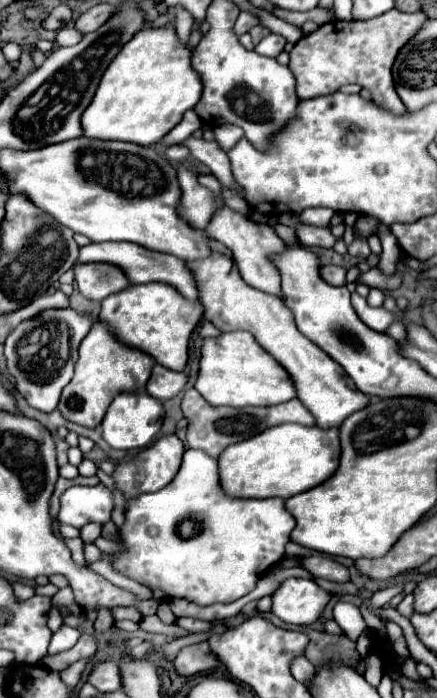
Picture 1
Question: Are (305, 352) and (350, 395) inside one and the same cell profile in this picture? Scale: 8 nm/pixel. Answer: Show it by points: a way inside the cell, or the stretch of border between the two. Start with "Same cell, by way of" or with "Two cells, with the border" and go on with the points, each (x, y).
Same cell, by way of (325, 371)

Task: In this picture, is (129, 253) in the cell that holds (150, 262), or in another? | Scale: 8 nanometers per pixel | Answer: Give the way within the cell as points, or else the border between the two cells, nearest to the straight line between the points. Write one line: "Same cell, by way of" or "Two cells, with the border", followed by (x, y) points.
Same cell, by way of (138, 262)

